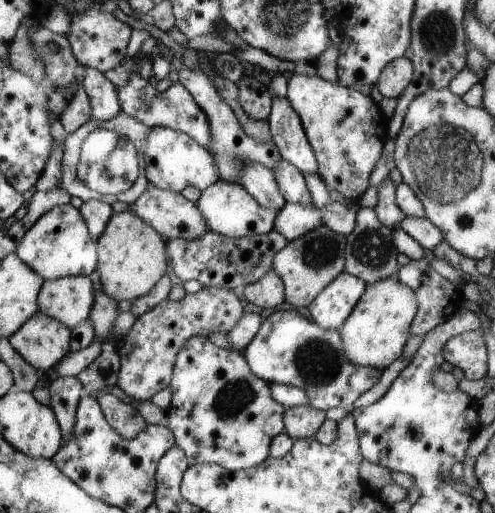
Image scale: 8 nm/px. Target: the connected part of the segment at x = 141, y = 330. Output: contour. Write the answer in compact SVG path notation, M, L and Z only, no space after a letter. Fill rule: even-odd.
M205 286L197 293L185 295L184 299L171 301L169 298L136 318L129 333L116 344L121 360L118 386L136 402L149 401L152 395L170 386L173 366L180 347L194 335L209 337L212 331L228 334L243 315L240 297L234 290L224 287Z

